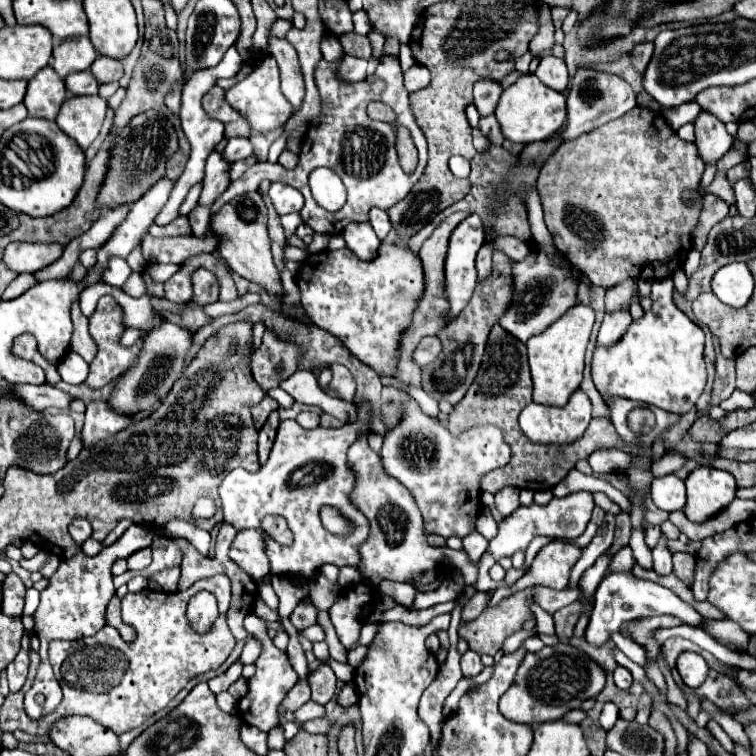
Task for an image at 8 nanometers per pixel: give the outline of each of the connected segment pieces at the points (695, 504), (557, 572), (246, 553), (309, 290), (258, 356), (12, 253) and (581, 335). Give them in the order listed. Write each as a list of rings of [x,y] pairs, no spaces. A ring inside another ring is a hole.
[[[696,467],[684,483],[688,491],[684,513],[694,523],[704,523],[726,509],[736,497],[736,481],[728,471]]]
[[[552,541],[550,545],[540,549],[530,571],[522,579],[518,579],[510,589],[498,589],[492,595],[490,605],[496,605],[500,599],[512,595],[514,591],[528,589],[532,585],[546,585],[558,591],[566,589],[566,575],[570,575],[580,555],[582,555],[580,547],[574,547],[572,543],[564,543],[564,541]]]
[[[260,529],[238,531],[236,539],[230,547],[230,559],[242,567],[254,581],[266,577],[270,573],[270,563],[264,551],[264,533]]]
[[[382,243],[378,257],[372,259],[372,261],[360,261],[348,247],[344,247],[344,249],[340,249],[340,251],[320,251],[320,253],[312,253],[312,255],[308,255],[308,257],[300,263],[298,277],[296,277],[296,285],[298,285],[298,289],[300,289],[302,307],[306,307],[306,313],[308,313],[310,321],[312,321],[316,327],[320,327],[320,329],[332,333],[334,337],[338,337],[338,339],[350,349],[350,353],[352,353],[354,357],[358,357],[362,363],[366,363],[368,367],[372,367],[380,377],[394,377],[394,375],[396,375],[398,361],[400,361],[400,339],[402,339],[404,331],[408,329],[408,323],[412,321],[412,315],[414,315],[414,311],[416,311],[416,307],[418,307],[420,297],[424,295],[424,269],[422,269],[422,261],[420,261],[418,253],[414,253],[414,251],[412,251],[408,245],[404,245],[404,243]]]
[[[266,331],[262,347],[252,355],[252,375],[256,383],[268,391],[296,371],[298,359],[300,351],[296,345],[280,341],[274,333]]]
[[[12,243],[6,247],[2,261],[14,273],[36,273],[52,265],[60,255],[62,247],[56,243]]]
[[[574,305],[556,323],[540,335],[526,341],[532,371],[532,399],[544,405],[566,405],[568,397],[580,387],[584,371],[584,353],[594,325],[594,311],[586,305]]]

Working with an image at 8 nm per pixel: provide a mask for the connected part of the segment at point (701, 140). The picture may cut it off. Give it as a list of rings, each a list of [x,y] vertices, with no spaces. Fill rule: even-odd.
[[[702,111],[696,117],[694,127],[696,127],[696,147],[706,163],[716,163],[734,143],[734,137],[728,135],[724,123],[708,111]]]

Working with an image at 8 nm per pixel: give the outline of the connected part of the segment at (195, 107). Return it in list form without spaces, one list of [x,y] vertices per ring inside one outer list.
[[[230,47],[230,49],[226,51],[226,55],[222,57],[222,61],[220,61],[216,67],[204,69],[204,71],[196,73],[196,77],[192,77],[192,81],[188,81],[188,85],[184,87],[182,109],[180,109],[180,121],[182,121],[184,135],[186,135],[188,141],[190,141],[192,153],[190,153],[190,159],[188,159],[188,163],[186,163],[184,173],[180,175],[178,183],[174,185],[174,189],[172,189],[172,193],[170,193],[170,199],[166,201],[164,209],[162,209],[160,215],[156,217],[156,223],[158,223],[158,225],[168,225],[170,221],[174,221],[174,219],[178,217],[178,207],[182,205],[182,201],[184,201],[186,193],[190,191],[190,187],[194,187],[196,183],[202,183],[206,159],[208,159],[208,155],[216,149],[216,145],[224,139],[224,125],[222,125],[220,121],[214,121],[212,117],[206,115],[206,111],[202,109],[202,97],[204,97],[204,95],[218,83],[220,77],[234,77],[234,75],[238,73],[238,69],[240,69],[240,63],[242,63],[242,59],[240,59],[240,55],[236,53],[236,47]]]

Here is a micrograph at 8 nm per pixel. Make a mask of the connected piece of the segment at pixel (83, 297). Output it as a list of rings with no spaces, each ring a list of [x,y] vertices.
[[[96,283],[96,285],[86,287],[86,289],[80,293],[80,305],[82,305],[82,313],[84,313],[84,315],[90,317],[90,315],[94,313],[96,303],[98,303],[98,299],[102,297],[102,287],[106,287],[106,285]]]

